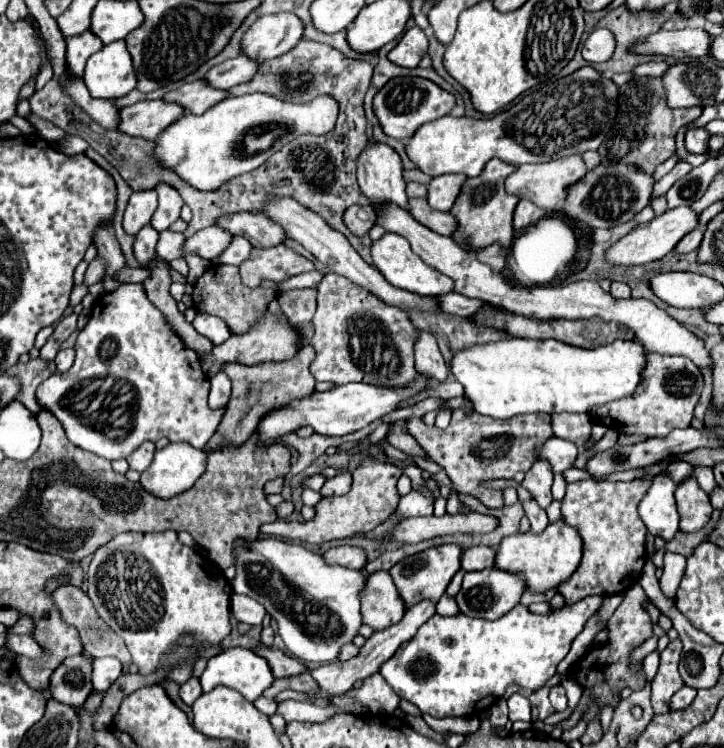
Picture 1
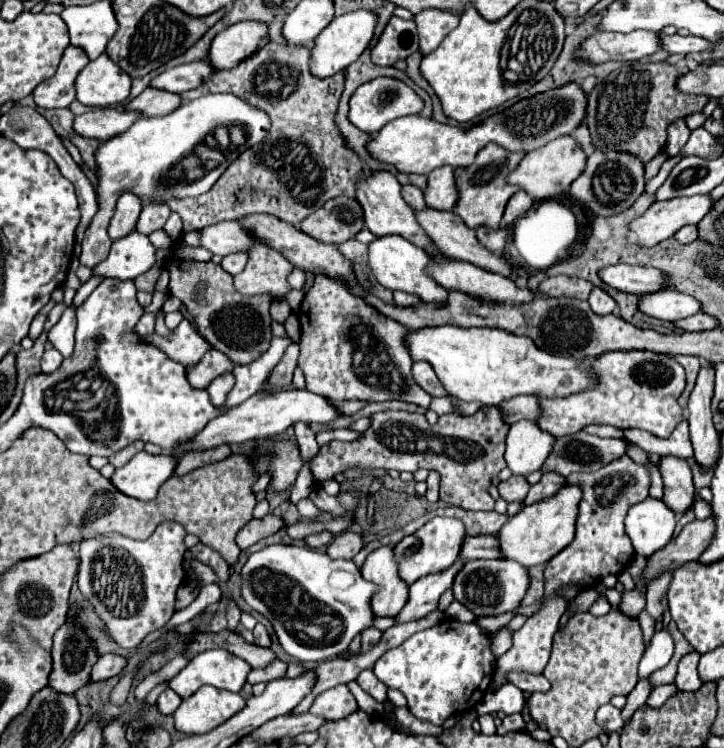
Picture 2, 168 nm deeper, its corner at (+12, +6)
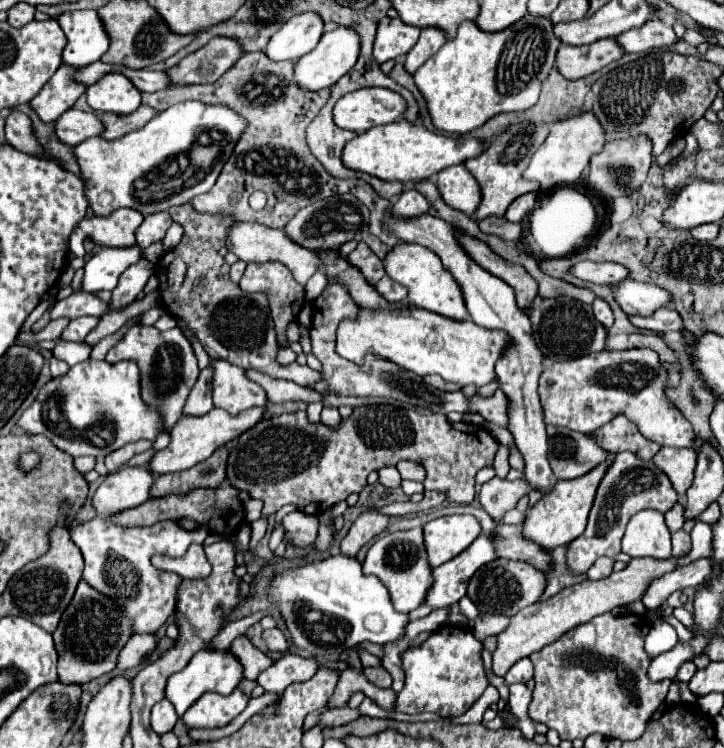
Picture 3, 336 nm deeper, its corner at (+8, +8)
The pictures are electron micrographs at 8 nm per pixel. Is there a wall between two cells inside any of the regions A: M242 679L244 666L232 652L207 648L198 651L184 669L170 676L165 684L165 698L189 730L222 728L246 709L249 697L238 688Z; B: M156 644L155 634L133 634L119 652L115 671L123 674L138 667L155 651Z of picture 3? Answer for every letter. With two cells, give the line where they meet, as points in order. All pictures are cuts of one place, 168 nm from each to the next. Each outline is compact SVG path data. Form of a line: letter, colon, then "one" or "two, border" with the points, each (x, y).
A: two, border (237, 688), (229, 694), (219, 694), (214, 691), (204, 692), (180, 717)
B: one

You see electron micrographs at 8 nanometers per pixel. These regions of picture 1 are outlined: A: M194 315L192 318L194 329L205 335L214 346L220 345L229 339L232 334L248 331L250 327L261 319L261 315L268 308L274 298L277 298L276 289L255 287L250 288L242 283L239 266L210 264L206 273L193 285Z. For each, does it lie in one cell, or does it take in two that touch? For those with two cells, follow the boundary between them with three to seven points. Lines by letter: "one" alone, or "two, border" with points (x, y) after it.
A: two, border (194, 311), (201, 310), (215, 314), (226, 323), (232, 333)

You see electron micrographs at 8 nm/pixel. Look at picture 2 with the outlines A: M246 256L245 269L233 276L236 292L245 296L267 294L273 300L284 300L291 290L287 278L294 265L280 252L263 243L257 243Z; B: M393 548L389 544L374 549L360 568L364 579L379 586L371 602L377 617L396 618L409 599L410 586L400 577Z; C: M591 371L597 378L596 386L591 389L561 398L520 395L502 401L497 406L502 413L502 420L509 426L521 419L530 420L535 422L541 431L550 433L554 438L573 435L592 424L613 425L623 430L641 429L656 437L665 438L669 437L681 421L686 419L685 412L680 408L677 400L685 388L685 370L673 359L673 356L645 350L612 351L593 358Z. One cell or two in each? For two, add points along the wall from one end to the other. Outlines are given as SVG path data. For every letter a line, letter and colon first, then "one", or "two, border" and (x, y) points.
A: one
B: one
C: two, border (537, 396), (539, 413), (535, 422)

